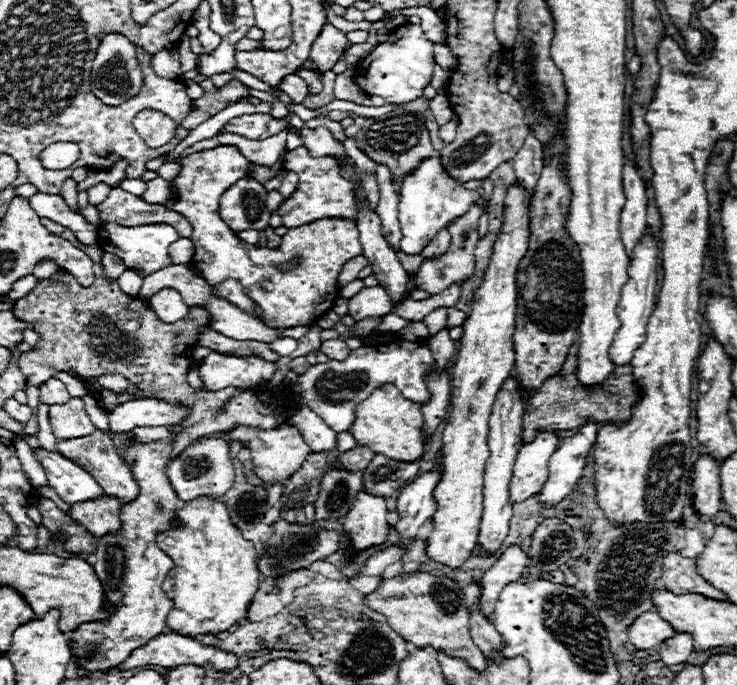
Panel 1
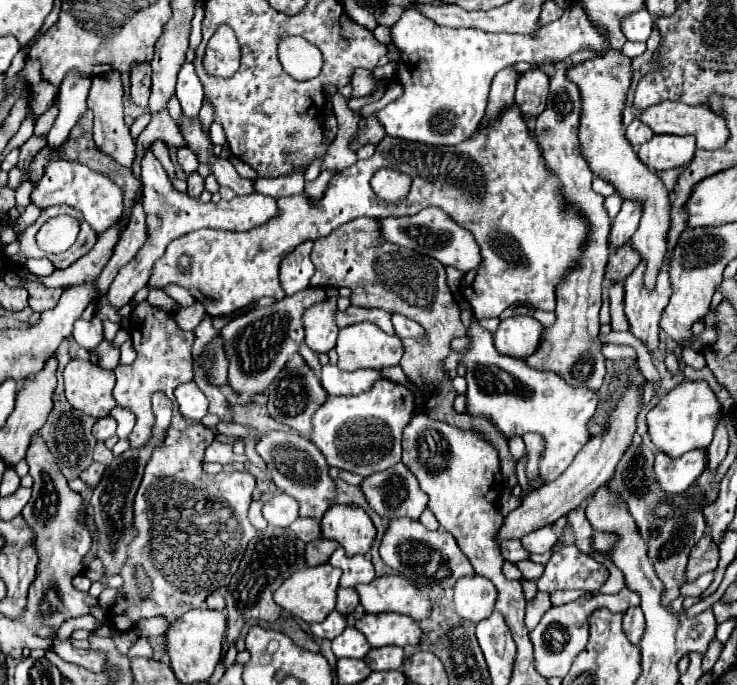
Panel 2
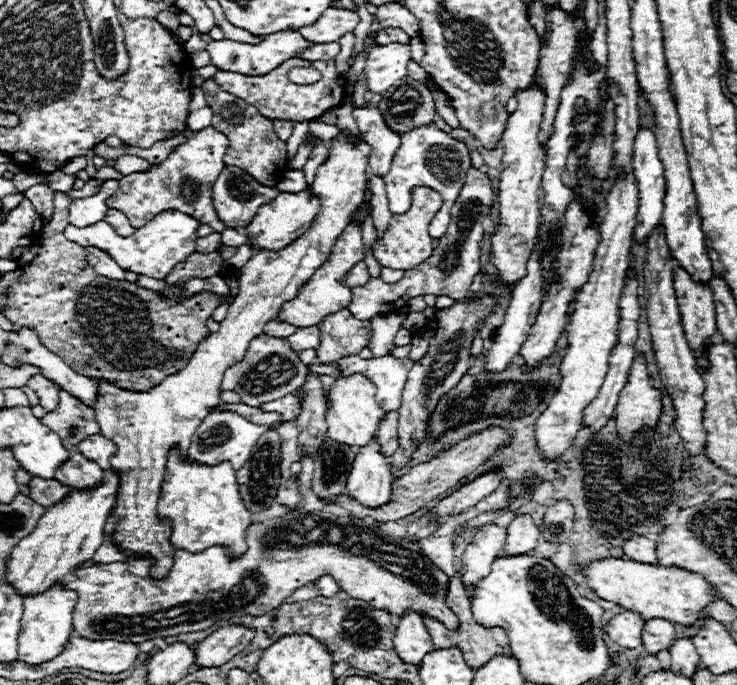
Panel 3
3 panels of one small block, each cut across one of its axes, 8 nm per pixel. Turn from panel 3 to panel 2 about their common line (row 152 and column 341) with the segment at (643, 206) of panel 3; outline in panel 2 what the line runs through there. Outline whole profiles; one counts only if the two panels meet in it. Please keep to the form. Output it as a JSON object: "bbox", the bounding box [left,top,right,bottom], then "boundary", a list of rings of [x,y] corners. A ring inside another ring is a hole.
{"bbox":[332,628,370,658],"boundary":[[[346,628],[332,640],[332,652],[336,658],[364,658],[370,650],[368,640],[356,628]]]}

